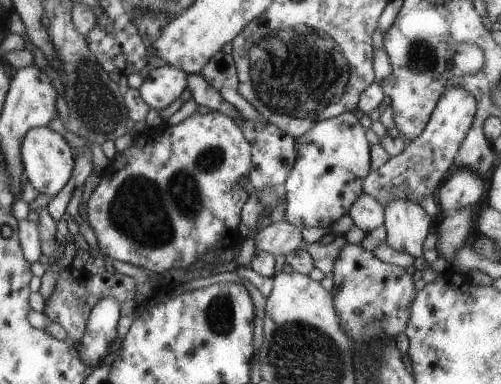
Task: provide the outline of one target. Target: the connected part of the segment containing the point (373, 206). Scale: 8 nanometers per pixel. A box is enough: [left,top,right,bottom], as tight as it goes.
[349,191,385,235]

